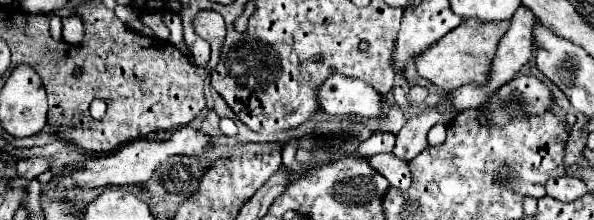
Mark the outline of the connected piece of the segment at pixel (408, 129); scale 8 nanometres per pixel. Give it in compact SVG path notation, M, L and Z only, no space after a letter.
M437 105L427 107L425 111L407 119L407 123L397 133L397 143L393 155L405 161L411 161L423 149L427 149L427 133L435 123L443 123L445 115L439 111Z

